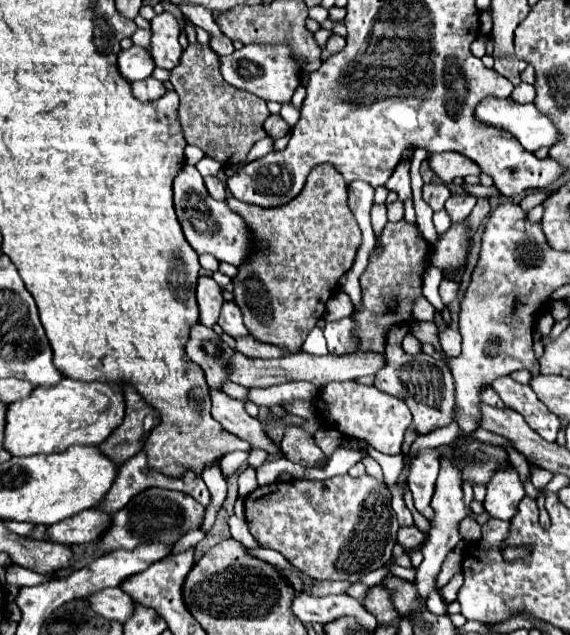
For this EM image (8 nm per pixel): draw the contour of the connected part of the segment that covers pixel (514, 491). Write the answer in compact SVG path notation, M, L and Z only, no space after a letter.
M509 467L493 475L493 479L487 485L487 497L483 505L491 517L511 521L523 497L525 497L525 489L519 481L519 475L513 467Z

